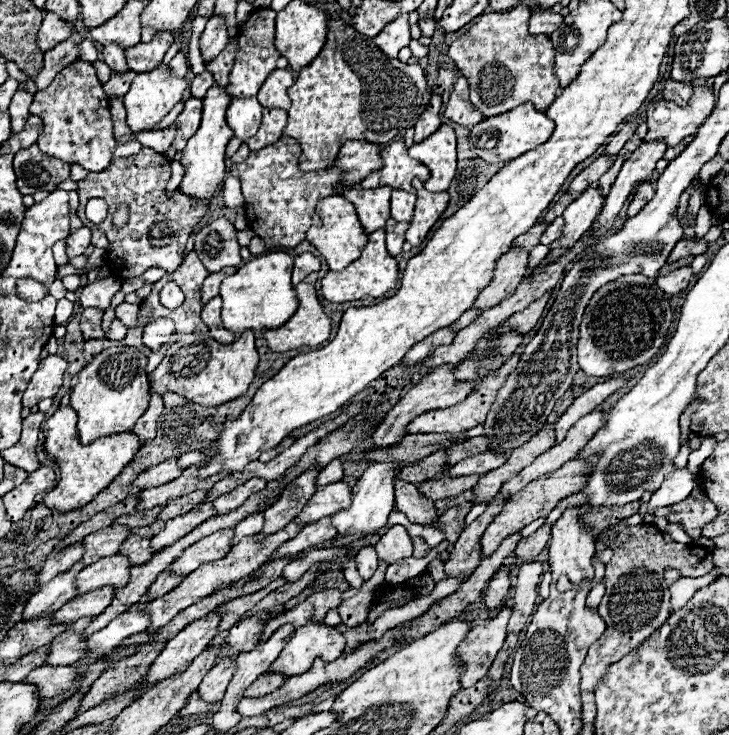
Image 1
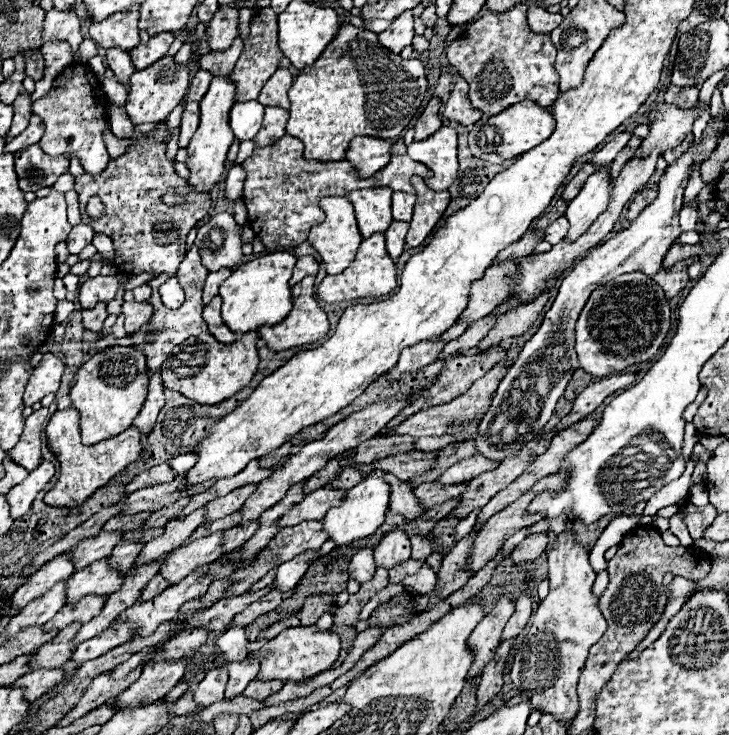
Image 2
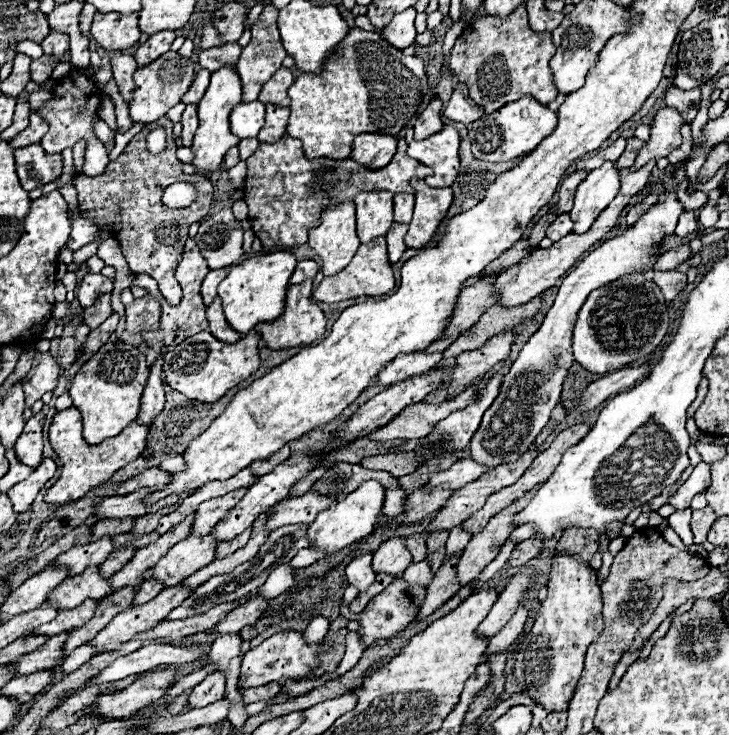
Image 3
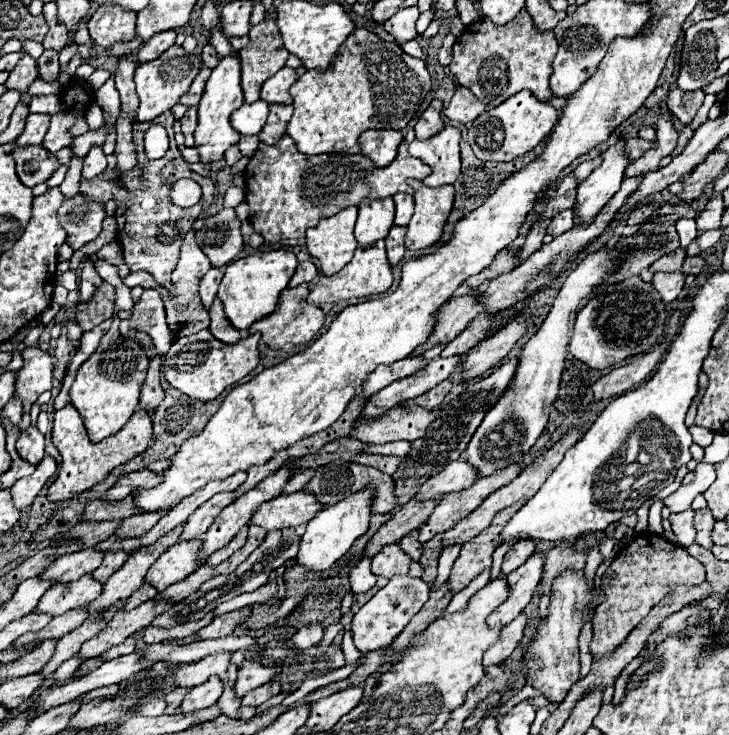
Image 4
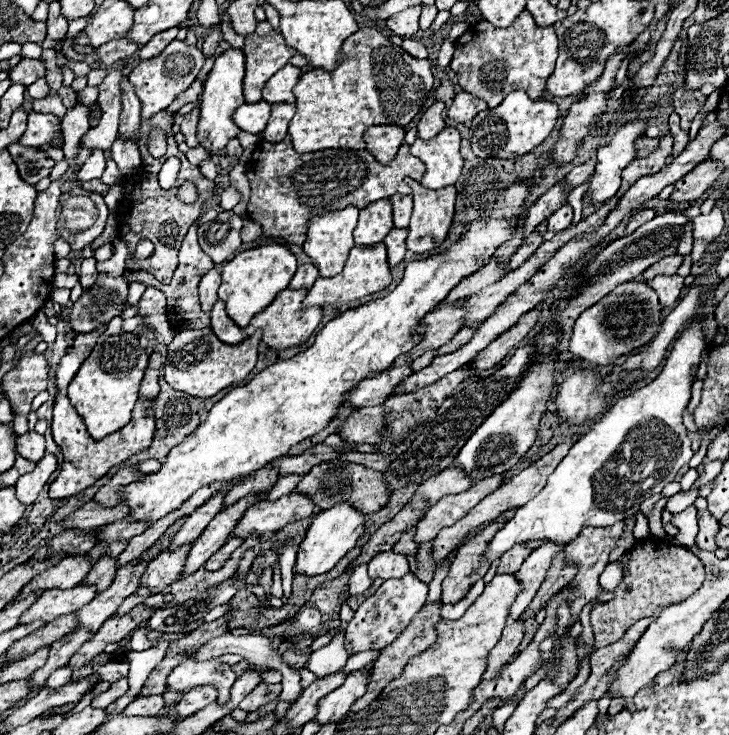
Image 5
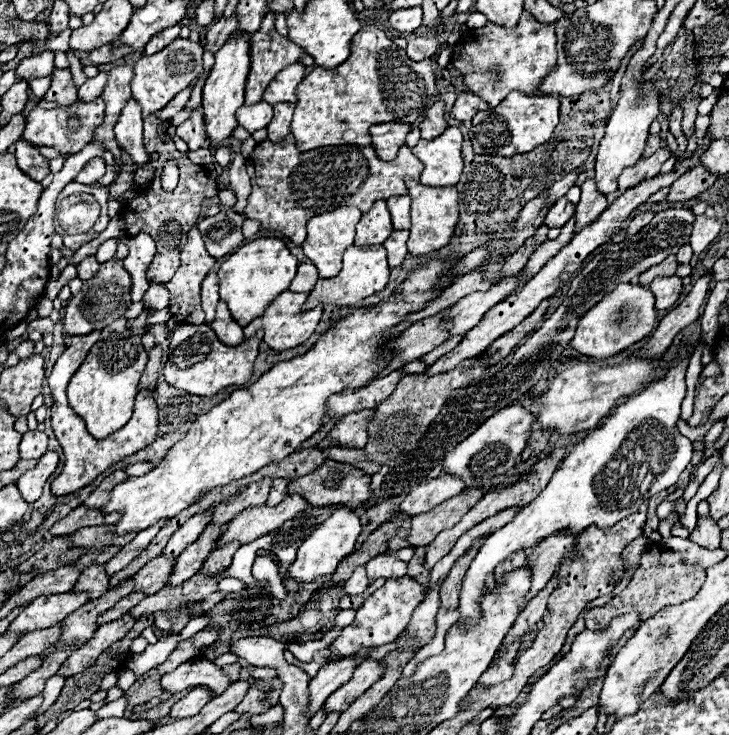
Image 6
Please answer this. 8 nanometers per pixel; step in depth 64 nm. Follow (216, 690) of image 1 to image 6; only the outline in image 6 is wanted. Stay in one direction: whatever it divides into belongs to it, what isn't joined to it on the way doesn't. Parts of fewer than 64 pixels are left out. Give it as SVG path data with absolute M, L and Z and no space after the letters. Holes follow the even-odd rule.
M192 690L188 692L182 700L178 700L172 708L170 708L170 716L172 718L190 718L190 716L196 716L204 706L206 702L210 700L212 696L206 692L206 690Z

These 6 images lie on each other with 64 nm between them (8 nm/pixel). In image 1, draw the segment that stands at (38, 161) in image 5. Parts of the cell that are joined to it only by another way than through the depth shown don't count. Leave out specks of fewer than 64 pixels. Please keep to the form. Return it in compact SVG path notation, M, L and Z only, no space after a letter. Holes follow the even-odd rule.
M38 146L20 150L14 156L14 170L18 178L18 190L22 194L34 192L52 192L56 186L70 176L70 164L54 156L46 156Z

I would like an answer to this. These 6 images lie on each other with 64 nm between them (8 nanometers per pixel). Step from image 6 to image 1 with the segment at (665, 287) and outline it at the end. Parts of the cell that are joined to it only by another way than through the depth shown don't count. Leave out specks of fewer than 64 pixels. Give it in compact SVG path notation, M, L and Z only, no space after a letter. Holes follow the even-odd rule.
M684 266L684 268L678 268L678 270L666 274L666 276L658 276L658 278L656 278L656 284L658 284L666 294L678 294L678 292L682 292L682 290L690 284L692 278L694 278L692 268L690 268L690 266Z

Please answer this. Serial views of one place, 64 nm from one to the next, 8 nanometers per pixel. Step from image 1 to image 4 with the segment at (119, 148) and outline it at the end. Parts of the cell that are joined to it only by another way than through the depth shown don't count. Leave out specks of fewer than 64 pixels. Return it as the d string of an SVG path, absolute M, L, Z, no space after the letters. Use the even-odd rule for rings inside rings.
M92 102L88 110L86 111L86 120L89 130L98 130L104 123L103 111L100 106L95 102Z

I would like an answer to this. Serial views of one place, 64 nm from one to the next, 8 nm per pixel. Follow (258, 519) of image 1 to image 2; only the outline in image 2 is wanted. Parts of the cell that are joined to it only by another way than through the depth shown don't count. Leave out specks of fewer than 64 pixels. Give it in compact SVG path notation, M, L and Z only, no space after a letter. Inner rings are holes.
M254 520L252 524L248 524L246 528L230 528L224 532L224 542L222 542L222 548L224 552L232 552L236 548L240 548L250 536L254 536L254 532L258 530L258 522Z

